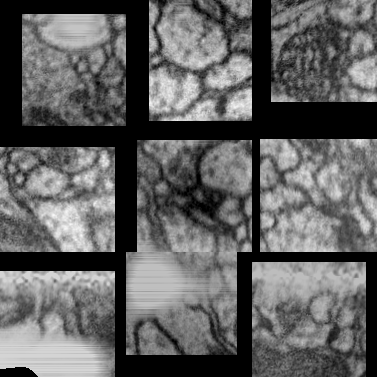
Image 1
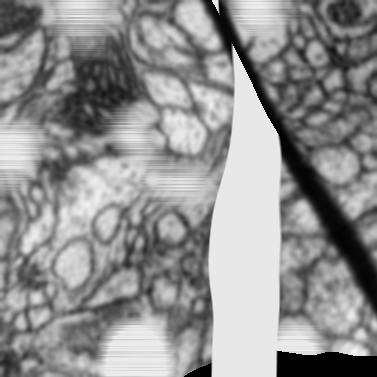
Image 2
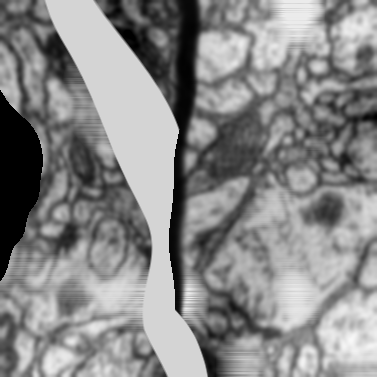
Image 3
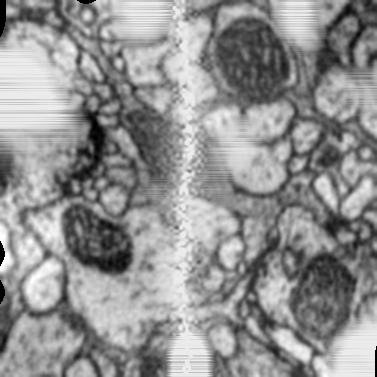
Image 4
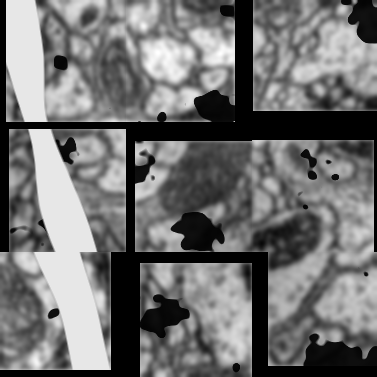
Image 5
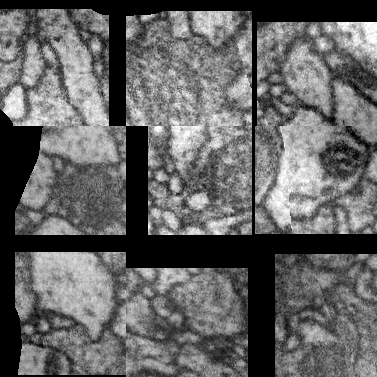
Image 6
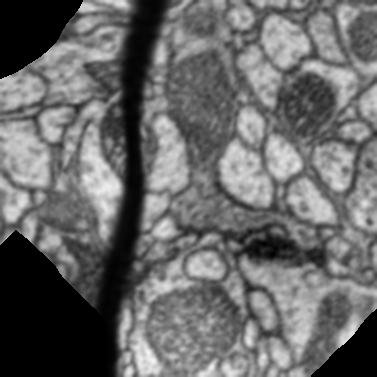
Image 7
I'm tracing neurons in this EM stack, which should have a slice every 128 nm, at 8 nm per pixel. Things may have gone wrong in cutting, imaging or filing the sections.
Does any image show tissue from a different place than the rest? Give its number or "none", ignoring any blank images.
6

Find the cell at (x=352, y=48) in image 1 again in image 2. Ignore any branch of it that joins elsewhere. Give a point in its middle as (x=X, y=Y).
(x=58, y=48)

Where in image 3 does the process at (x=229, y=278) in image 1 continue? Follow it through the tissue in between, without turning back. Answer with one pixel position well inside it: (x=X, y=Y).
(x=55, y=359)

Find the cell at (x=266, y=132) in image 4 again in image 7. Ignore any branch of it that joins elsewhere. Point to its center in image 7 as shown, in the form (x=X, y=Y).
(x=282, y=159)

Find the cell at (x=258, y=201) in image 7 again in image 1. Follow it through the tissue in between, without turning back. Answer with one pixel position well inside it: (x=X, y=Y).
(x=225, y=167)

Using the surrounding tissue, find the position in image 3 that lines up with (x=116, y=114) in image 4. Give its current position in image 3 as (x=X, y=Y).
(x=289, y=92)

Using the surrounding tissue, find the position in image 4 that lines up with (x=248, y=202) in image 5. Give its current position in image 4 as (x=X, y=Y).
(x=142, y=197)

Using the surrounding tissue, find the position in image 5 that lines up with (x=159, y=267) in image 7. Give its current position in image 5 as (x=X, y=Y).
(x=95, y=276)

